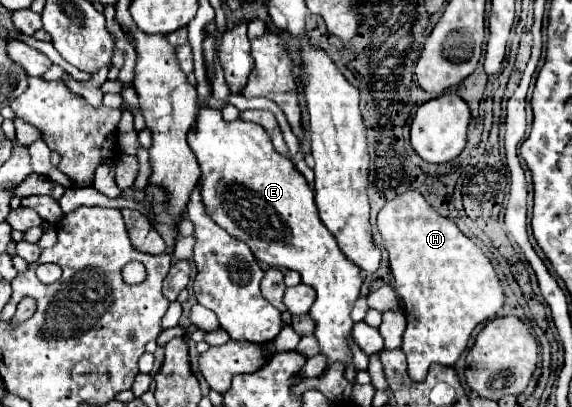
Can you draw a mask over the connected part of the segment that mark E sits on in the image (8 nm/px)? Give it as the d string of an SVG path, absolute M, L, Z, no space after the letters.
M204 104L198 106L196 124L188 132L188 146L194 152L198 166L200 166L198 184L200 184L202 204L204 204L206 214L216 224L220 224L230 236L246 242L250 250L254 252L256 260L266 262L268 266L274 266L274 268L296 270L302 276L302 282L316 290L316 300L310 308L310 316L316 324L314 336L320 344L320 352L328 360L326 368L330 368L336 362L344 366L352 364L350 310L362 288L362 270L350 260L346 260L346 256L342 256L334 236L322 226L322 220L318 218L318 212L316 212L316 204L312 200L314 194L306 178L296 170L290 158L274 150L270 136L262 130L260 124L244 122L240 118L228 122L222 118L220 110L204 106Z

